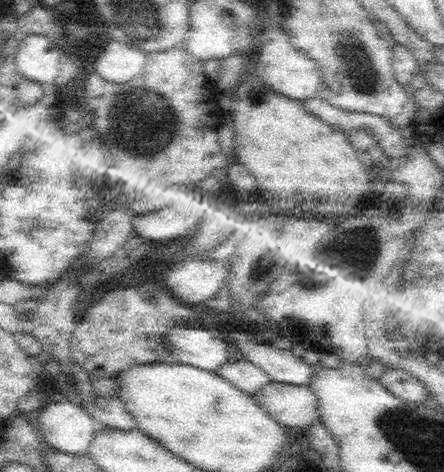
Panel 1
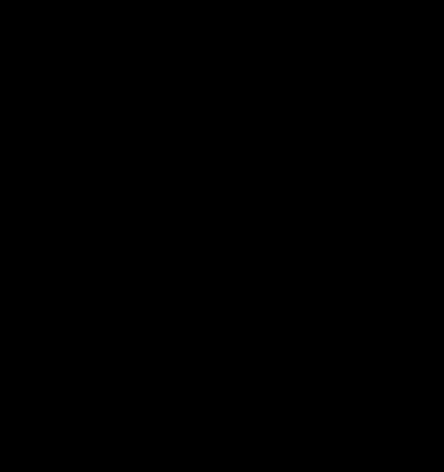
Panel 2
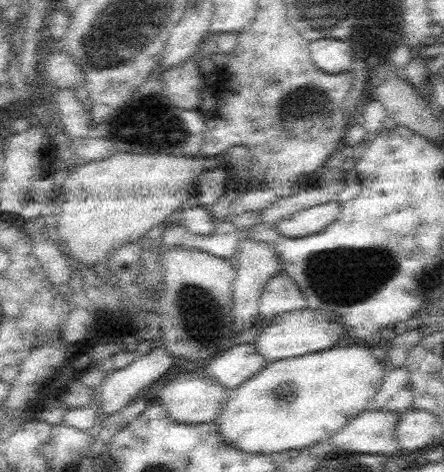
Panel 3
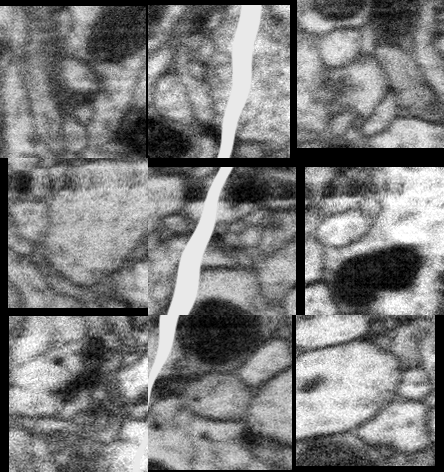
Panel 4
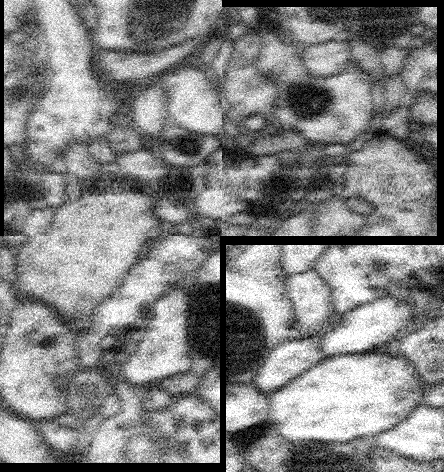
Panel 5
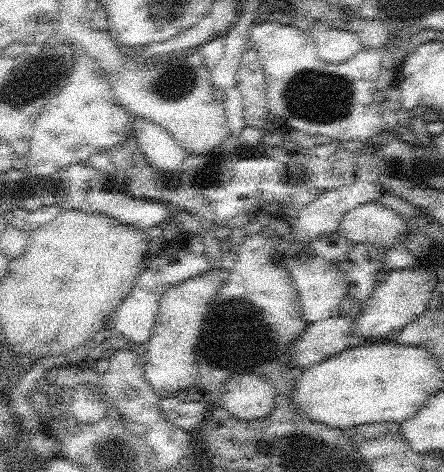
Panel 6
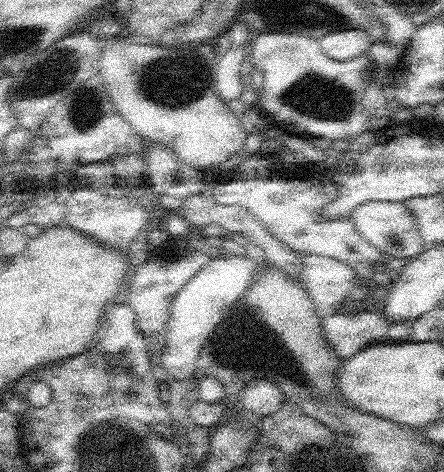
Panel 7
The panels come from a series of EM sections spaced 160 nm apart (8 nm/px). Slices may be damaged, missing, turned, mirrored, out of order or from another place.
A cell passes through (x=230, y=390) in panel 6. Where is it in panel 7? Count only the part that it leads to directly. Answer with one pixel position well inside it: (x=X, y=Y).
(x=262, y=396)

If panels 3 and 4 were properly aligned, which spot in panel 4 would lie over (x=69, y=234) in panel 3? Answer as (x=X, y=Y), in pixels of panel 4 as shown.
(x=68, y=224)

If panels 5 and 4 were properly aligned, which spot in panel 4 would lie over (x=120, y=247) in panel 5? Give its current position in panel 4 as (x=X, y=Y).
(x=122, y=247)

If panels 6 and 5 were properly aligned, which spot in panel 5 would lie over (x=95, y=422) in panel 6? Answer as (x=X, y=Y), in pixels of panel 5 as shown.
(x=93, y=413)

